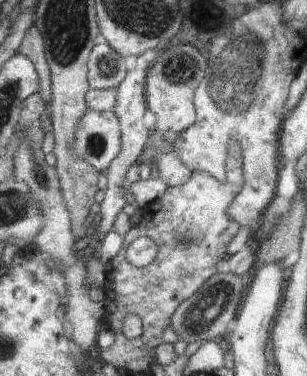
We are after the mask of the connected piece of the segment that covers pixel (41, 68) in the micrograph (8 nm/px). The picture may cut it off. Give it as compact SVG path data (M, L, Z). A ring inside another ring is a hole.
M34 24L26 31L18 52L29 58L33 63L38 74L38 93L44 100L46 110L51 110L52 84L50 70L45 58L44 42L41 33Z

